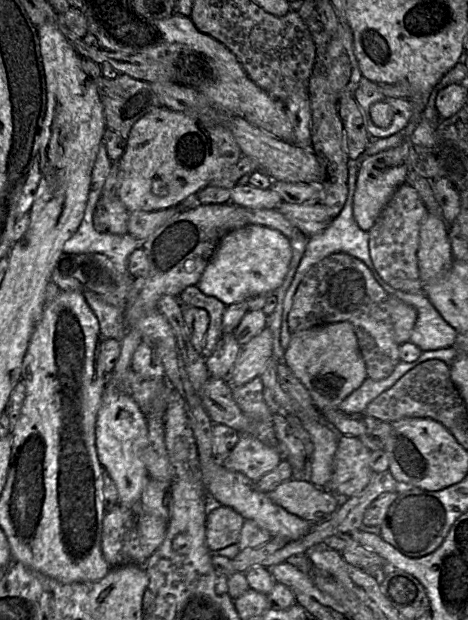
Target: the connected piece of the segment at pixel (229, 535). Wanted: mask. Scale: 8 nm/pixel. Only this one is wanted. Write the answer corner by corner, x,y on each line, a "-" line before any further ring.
214,505
206,517
206,544
211,552
237,544
246,520
232,508

